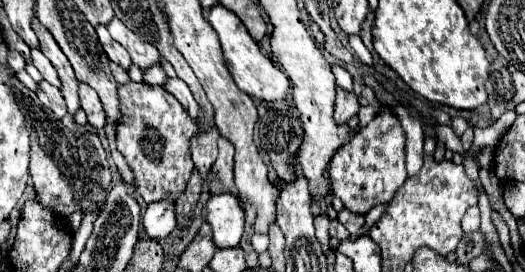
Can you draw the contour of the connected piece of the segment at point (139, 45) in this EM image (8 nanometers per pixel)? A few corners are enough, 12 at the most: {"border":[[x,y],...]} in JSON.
{"border":[[114,18],[106,28],[140,70],[160,62],[152,44]]}

